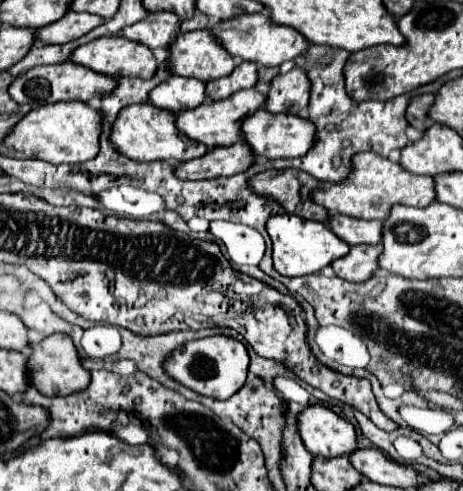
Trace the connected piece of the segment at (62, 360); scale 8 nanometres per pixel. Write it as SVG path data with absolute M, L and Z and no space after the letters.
M56 333L42 339L40 343L30 343L28 347L30 347L26 361L28 379L42 395L70 395L74 391L82 391L82 387L90 383L90 373L80 365L78 351L68 335Z

